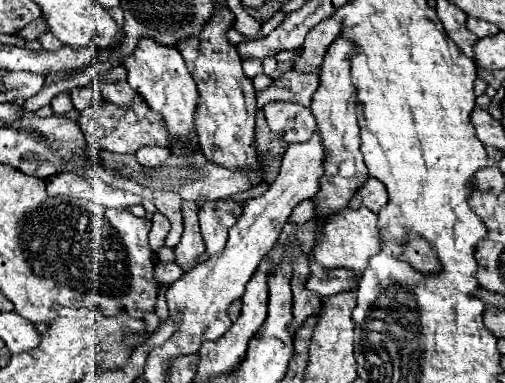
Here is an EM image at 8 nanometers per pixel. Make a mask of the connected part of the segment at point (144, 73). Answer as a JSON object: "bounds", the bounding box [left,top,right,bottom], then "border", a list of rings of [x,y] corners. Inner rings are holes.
{"bounds":[122,36,198,156],"border":[[[144,36],[138,40],[138,46],[136,50],[130,54],[130,56],[124,56],[122,58],[122,66],[126,68],[126,80],[128,84],[144,96],[144,100],[148,102],[148,106],[152,110],[156,110],[158,114],[162,114],[162,118],[166,120],[166,126],[172,134],[172,154],[176,156],[188,156],[192,152],[196,152],[198,148],[194,150],[188,150],[184,148],[184,142],[190,132],[194,130],[194,112],[196,112],[196,84],[184,64],[184,58],[180,56],[178,48],[176,46],[164,46],[164,44],[158,44],[156,40]]]}

